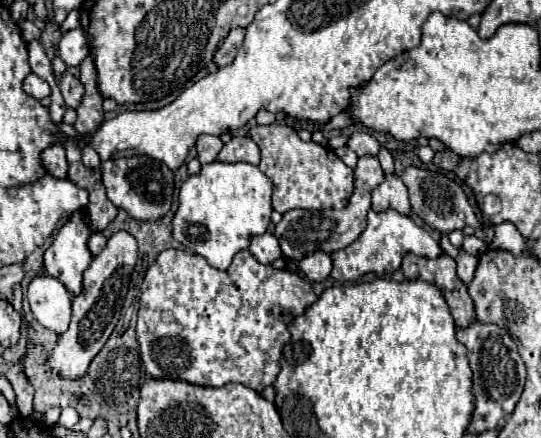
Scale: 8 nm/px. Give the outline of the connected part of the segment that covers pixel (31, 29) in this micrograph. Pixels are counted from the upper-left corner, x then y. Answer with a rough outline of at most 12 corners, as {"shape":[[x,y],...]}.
{"shape":[[32,21],[20,25],[22,39],[26,43],[40,37]]}

